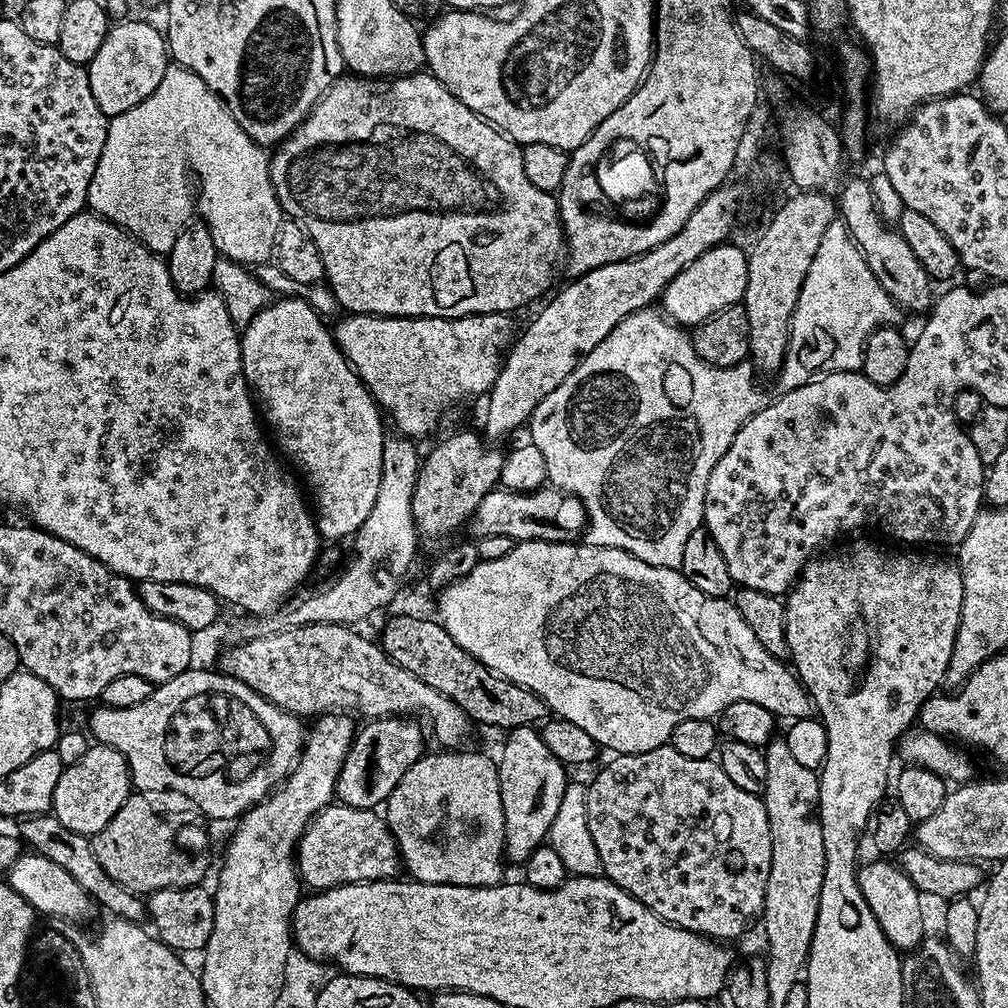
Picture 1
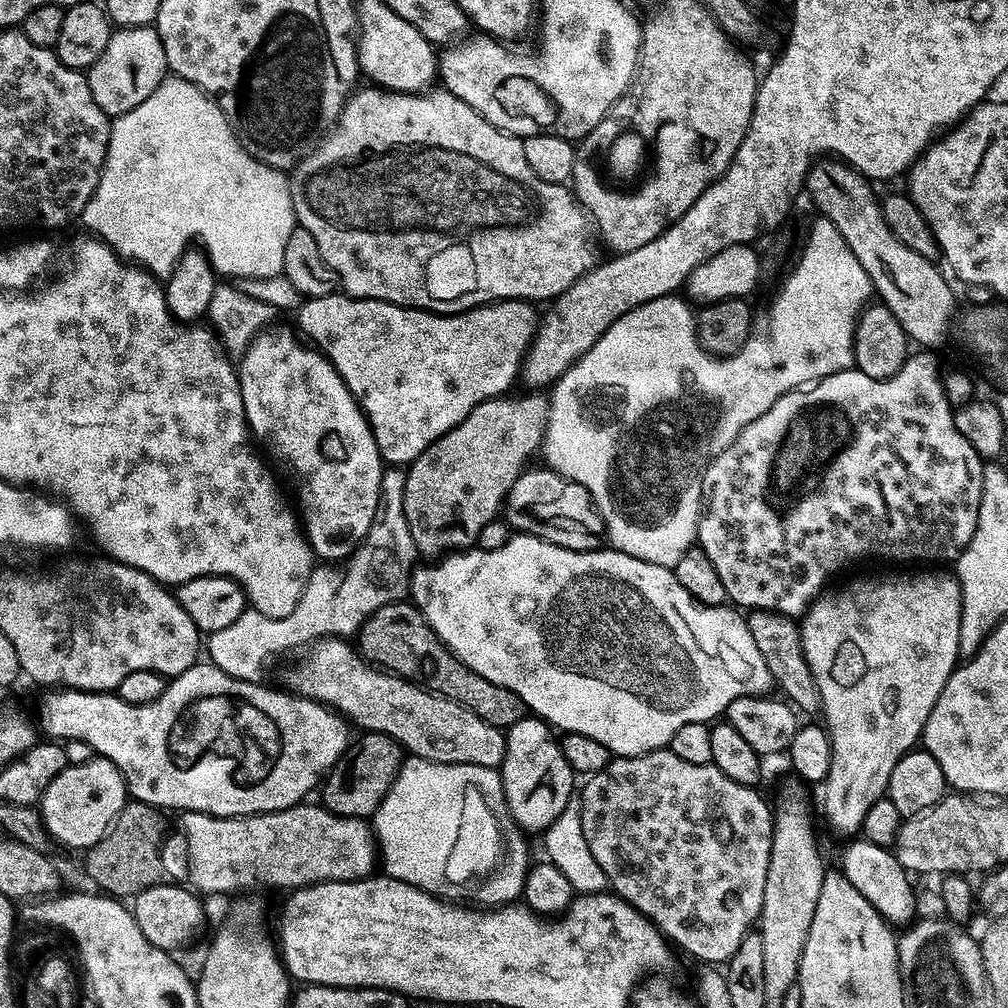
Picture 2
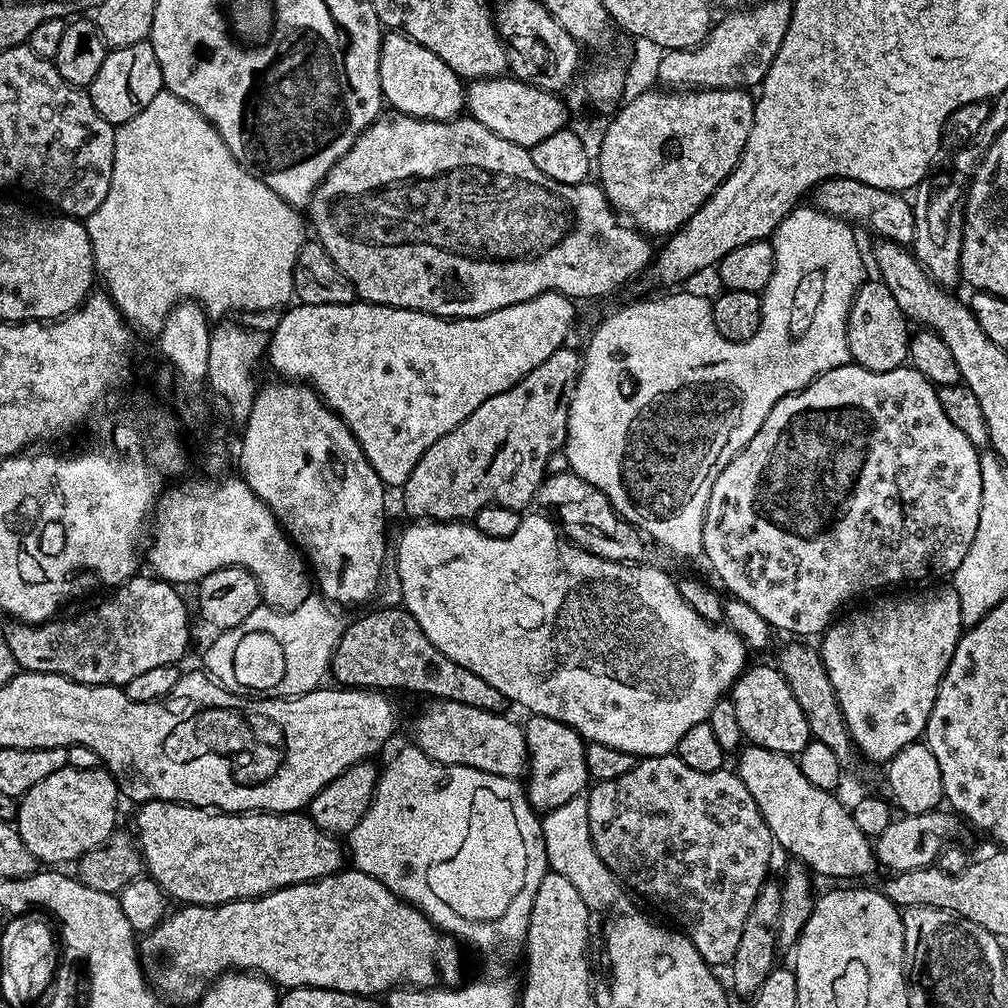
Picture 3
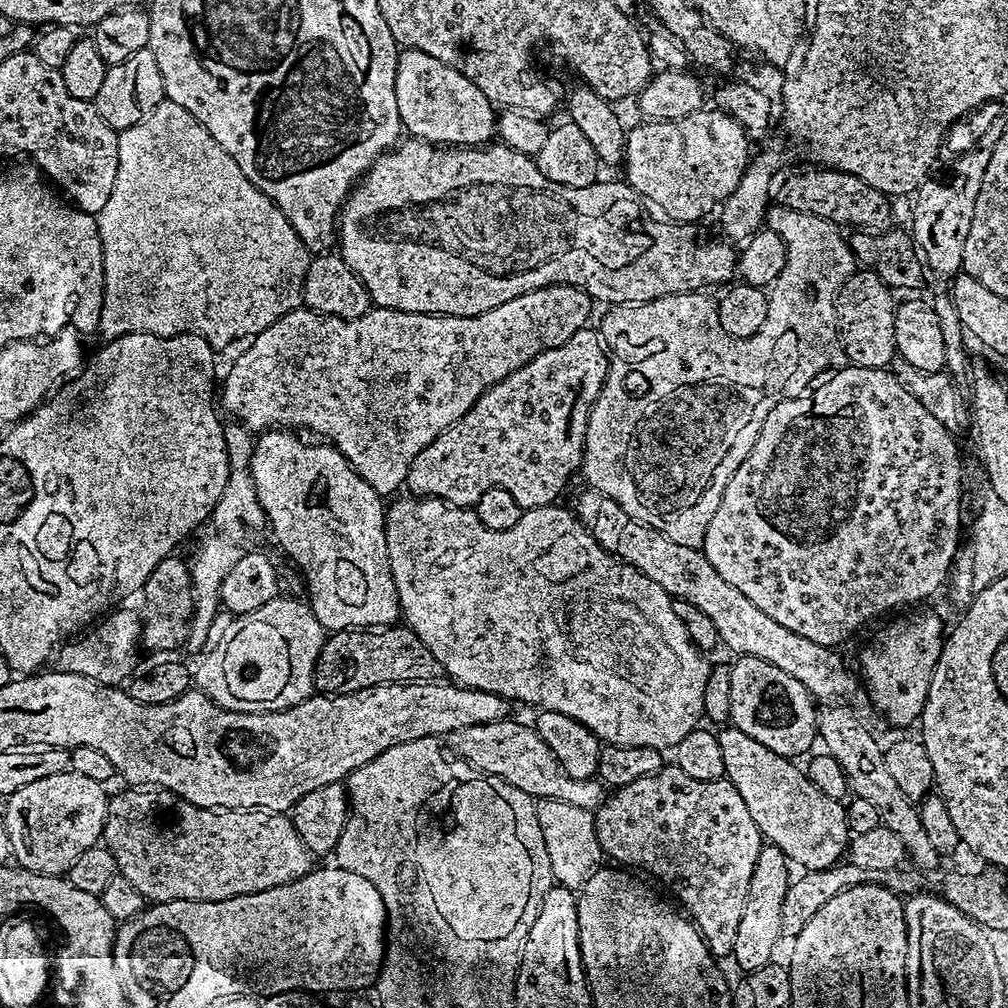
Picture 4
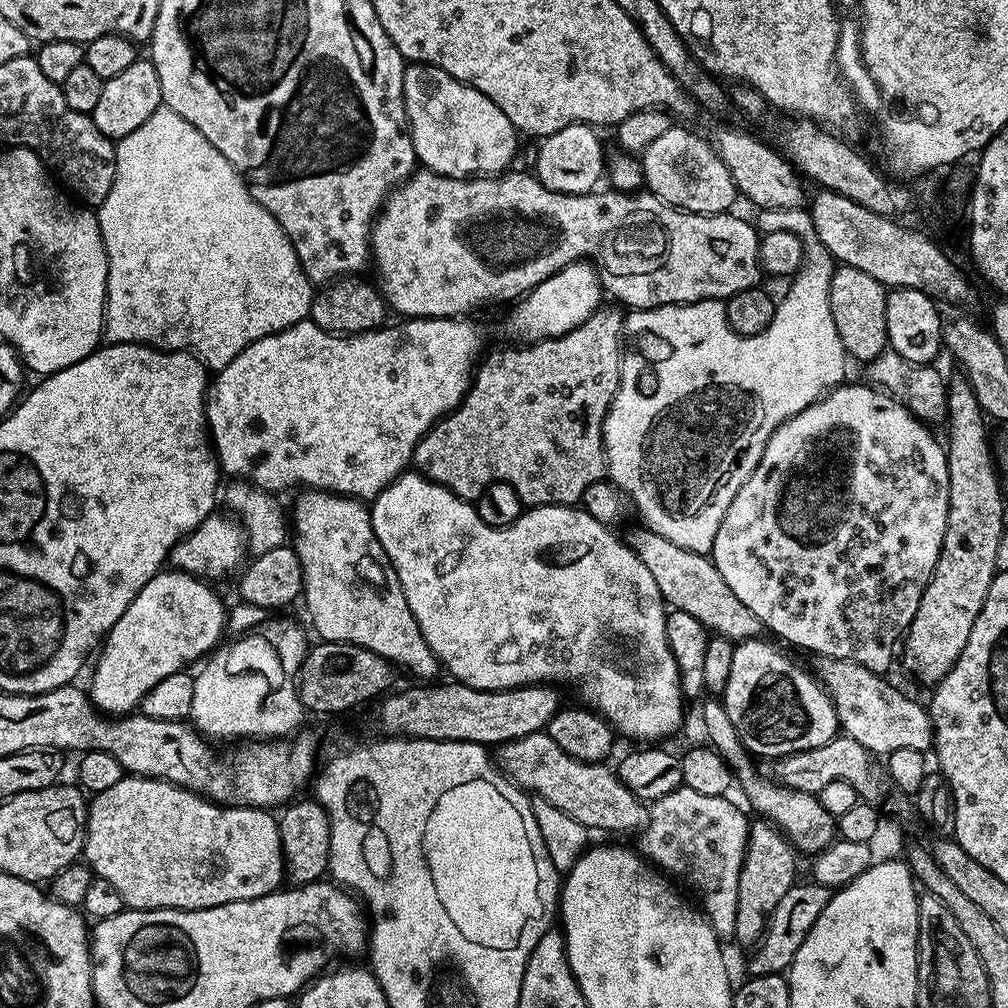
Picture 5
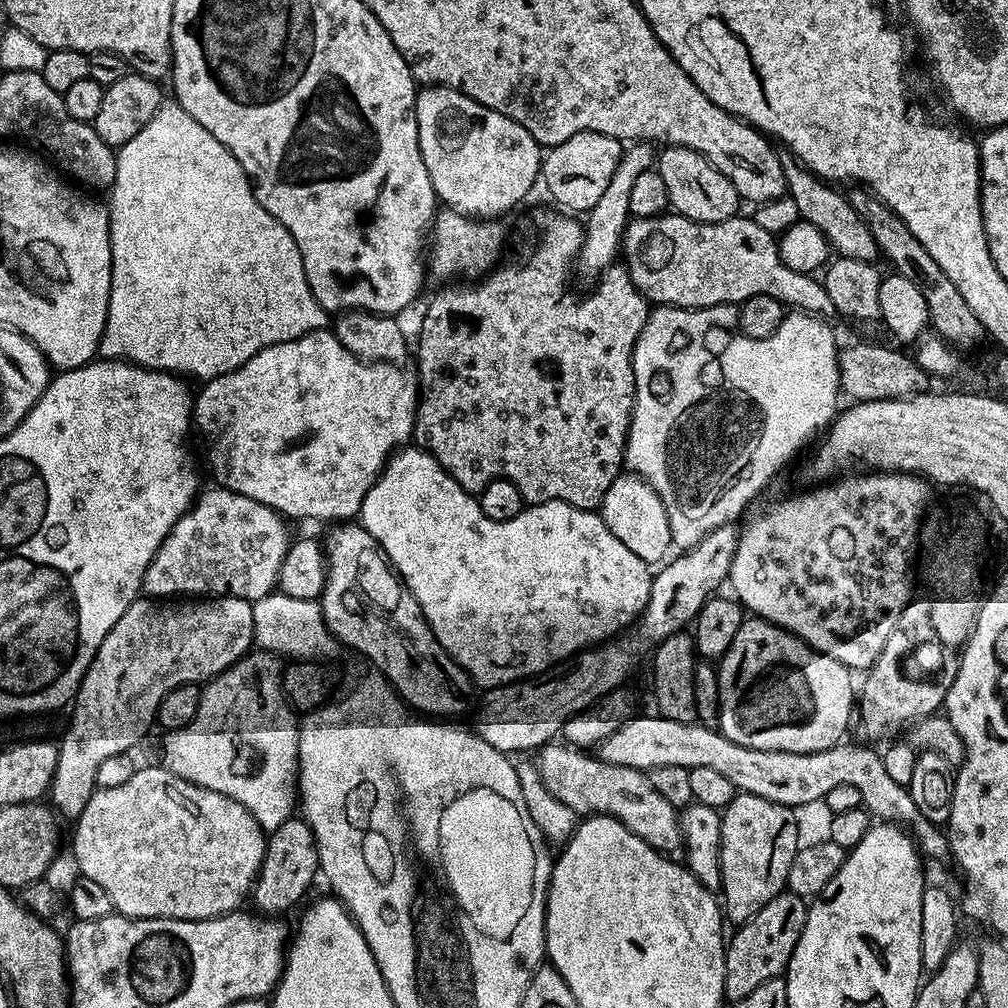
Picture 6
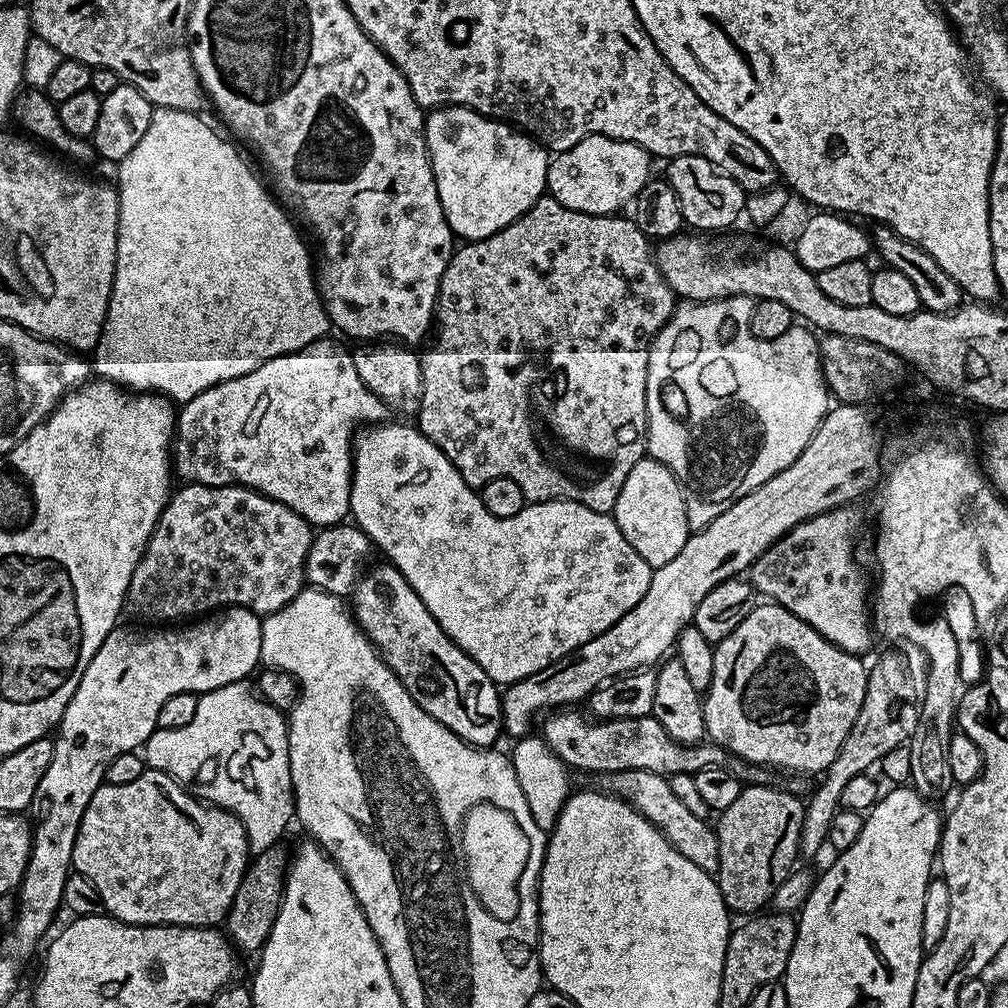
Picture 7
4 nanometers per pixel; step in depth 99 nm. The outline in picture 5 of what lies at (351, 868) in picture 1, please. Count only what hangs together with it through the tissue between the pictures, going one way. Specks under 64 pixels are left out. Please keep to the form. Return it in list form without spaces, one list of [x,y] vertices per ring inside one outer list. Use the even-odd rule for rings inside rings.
[[[125,775],[118,786],[110,786],[110,790],[97,792],[91,797],[88,805],[88,828],[84,831],[83,859],[99,879],[110,882],[118,894],[122,894],[122,902],[132,910],[154,910],[155,908],[181,908],[182,910],[198,910],[199,908],[213,908],[222,906],[226,902],[242,902],[262,898],[266,894],[277,891],[285,883],[284,851],[280,841],[280,826],[275,815],[263,808],[249,808],[247,806],[225,806],[220,802],[213,802],[198,792],[191,792],[189,788],[179,788],[169,780],[154,780],[137,776]]]

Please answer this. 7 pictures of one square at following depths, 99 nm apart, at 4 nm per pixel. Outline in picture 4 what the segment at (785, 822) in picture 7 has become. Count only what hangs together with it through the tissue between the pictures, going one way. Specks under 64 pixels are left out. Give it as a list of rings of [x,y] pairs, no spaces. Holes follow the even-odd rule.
[[[765,843],[758,854],[758,862],[754,862],[754,874],[750,877],[750,890],[746,894],[746,907],[742,910],[742,918],[738,921],[738,934],[734,934],[734,950],[731,959],[747,974],[754,970],[762,970],[762,966],[773,963],[776,947],[780,944],[780,936],[785,935],[782,926],[782,902],[786,902],[786,890],[790,883],[790,861],[770,843]]]

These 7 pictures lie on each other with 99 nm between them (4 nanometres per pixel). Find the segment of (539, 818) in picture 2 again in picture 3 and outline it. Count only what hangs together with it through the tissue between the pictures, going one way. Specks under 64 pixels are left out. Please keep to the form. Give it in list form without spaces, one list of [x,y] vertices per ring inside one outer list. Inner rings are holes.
[[[535,714],[523,721],[524,741],[528,747],[526,761],[526,795],[533,809],[541,813],[551,812],[562,806],[562,802],[570,802],[570,798],[581,795],[589,787],[590,777],[586,768],[586,741],[579,732],[558,722],[554,718],[546,718]]]

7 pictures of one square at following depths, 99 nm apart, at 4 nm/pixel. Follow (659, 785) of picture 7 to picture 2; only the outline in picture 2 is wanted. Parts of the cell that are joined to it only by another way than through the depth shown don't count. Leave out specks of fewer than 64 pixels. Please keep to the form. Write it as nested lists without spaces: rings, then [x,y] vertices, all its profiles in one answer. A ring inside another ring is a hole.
[[[344,638],[321,639],[309,656],[302,657],[289,670],[287,687],[293,693],[335,710],[364,732],[386,734],[418,758],[494,769],[504,763],[506,736],[501,729],[458,702],[437,696],[391,670],[373,666],[348,643]]]

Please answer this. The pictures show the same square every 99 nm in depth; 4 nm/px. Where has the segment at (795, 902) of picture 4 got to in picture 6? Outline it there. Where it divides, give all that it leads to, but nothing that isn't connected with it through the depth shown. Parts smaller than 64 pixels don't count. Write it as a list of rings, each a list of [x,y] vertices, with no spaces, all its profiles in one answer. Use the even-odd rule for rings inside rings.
[[[787,890],[780,892],[754,918],[735,929],[736,932],[727,937],[724,950],[724,998],[735,1002],[746,998],[762,982],[783,977],[788,970],[788,963],[794,954],[794,946],[798,938],[802,938],[802,930],[806,926],[806,918],[810,904],[805,897],[796,896]]]

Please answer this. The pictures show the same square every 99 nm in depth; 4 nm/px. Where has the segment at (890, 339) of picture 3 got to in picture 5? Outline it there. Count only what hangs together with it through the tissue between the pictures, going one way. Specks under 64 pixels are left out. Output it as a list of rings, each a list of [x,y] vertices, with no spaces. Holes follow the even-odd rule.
[[[837,267],[830,278],[830,314],[838,330],[845,353],[861,362],[878,358],[889,347],[886,330],[886,298],[888,292],[883,284],[870,278],[863,270]]]

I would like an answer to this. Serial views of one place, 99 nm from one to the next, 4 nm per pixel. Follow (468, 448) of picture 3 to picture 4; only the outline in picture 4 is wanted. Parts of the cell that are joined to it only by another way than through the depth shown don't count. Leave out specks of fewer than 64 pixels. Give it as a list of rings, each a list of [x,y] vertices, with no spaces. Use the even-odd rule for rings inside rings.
[[[585,326],[574,338],[566,338],[562,346],[530,358],[526,366],[509,376],[500,376],[493,388],[485,387],[478,402],[414,458],[407,471],[405,489],[413,497],[443,500],[458,508],[475,507],[486,491],[497,487],[507,488],[514,502],[525,511],[555,505],[568,479],[581,471],[588,415],[608,377],[609,353],[601,337],[593,329],[592,332],[591,327]]]

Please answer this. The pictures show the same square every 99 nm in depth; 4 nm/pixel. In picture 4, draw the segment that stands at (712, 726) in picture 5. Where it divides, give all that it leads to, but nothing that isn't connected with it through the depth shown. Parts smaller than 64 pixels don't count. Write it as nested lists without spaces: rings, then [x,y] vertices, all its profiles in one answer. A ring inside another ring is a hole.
[[[724,726],[716,732],[718,746],[722,746],[724,775],[742,794],[754,826],[758,826],[761,837],[772,844],[800,870],[813,872],[826,870],[841,863],[847,853],[850,833],[848,810],[841,801],[826,798],[814,782],[810,782],[807,771],[800,768],[782,754],[774,754],[762,742],[754,742],[750,734],[742,734],[734,726]]]

